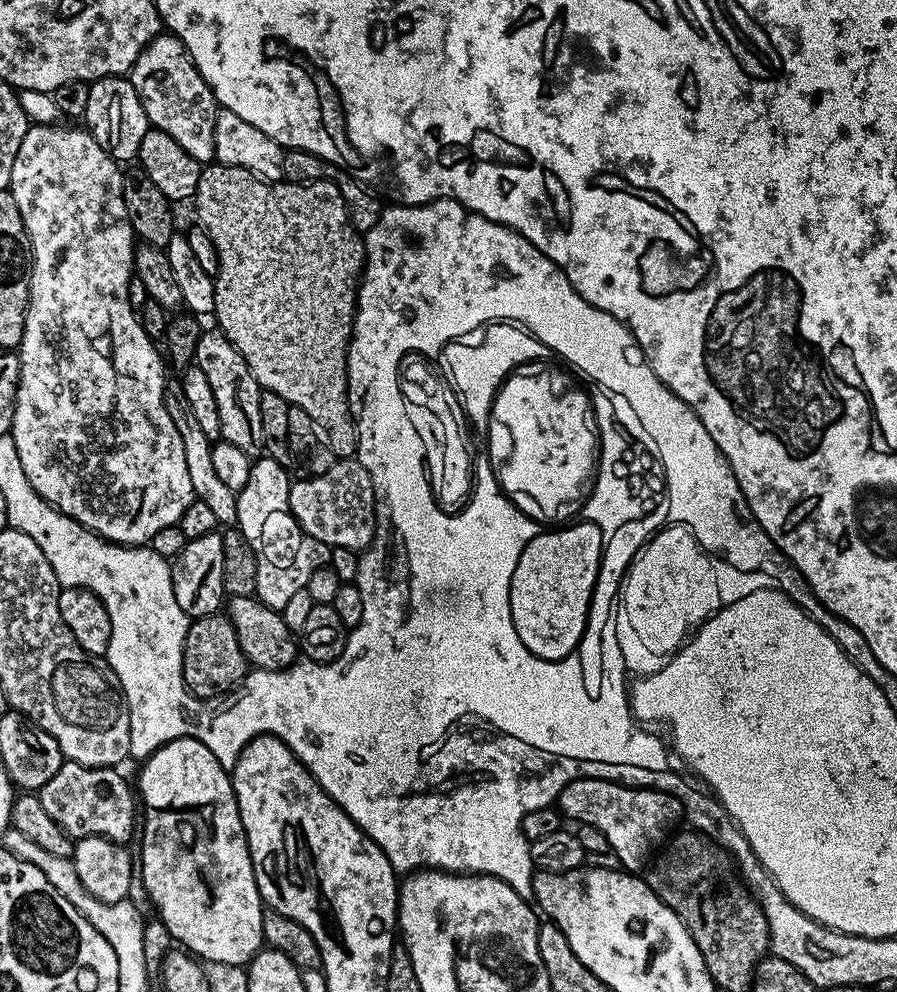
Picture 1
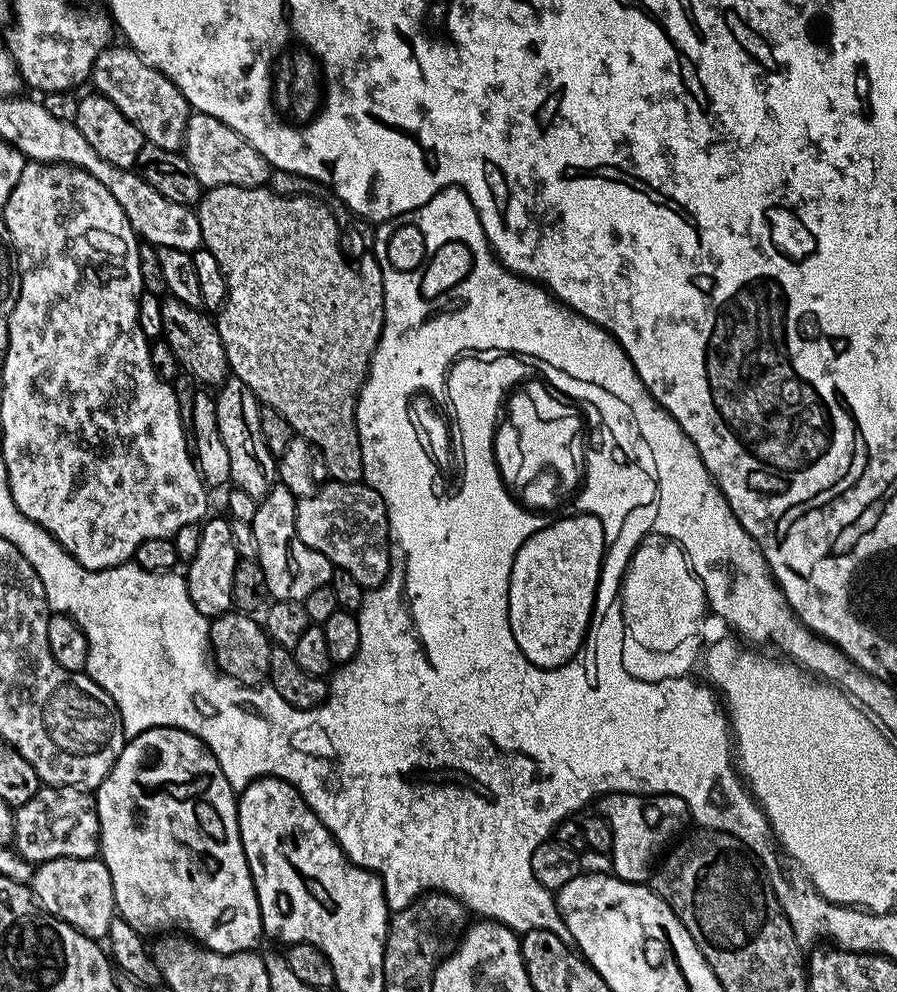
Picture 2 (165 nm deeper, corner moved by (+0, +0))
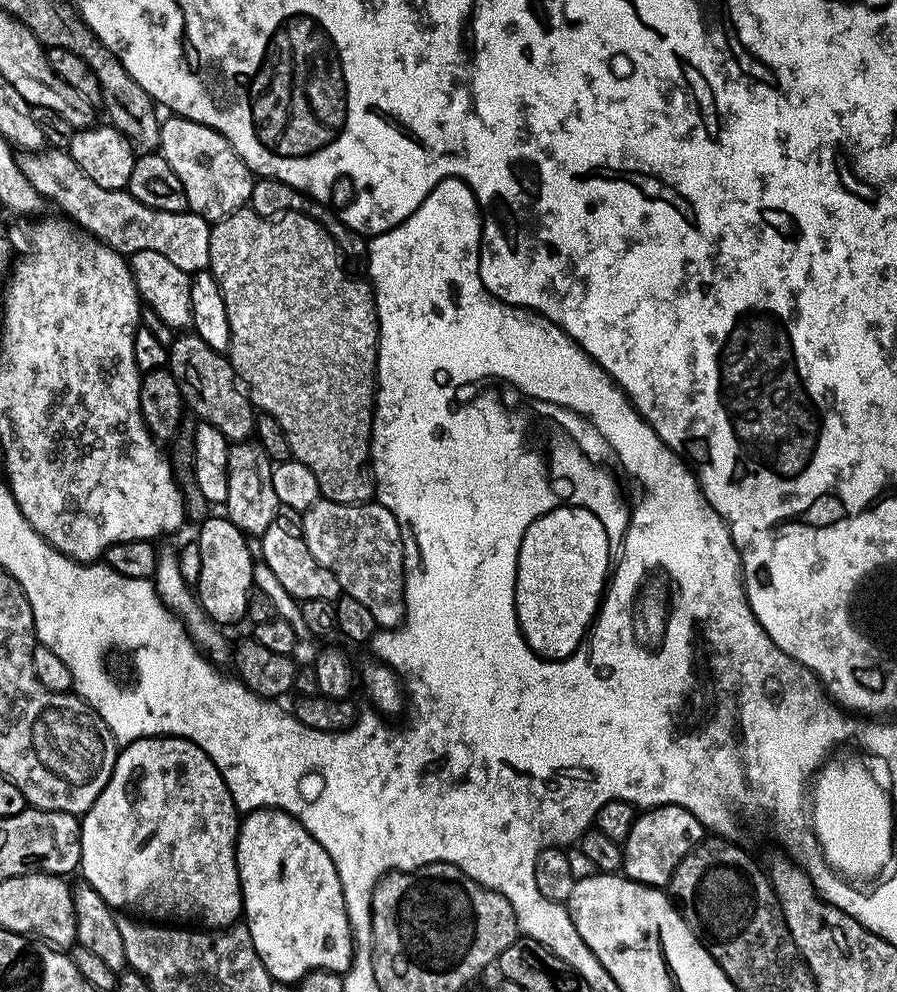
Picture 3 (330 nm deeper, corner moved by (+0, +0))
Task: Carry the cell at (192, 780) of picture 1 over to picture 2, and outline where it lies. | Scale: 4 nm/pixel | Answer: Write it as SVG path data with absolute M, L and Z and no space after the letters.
M151 728L142 734L131 737L118 754L112 771L99 788L94 792L96 809L100 819L100 850L99 859L104 861L106 870L110 870L110 882L114 882L114 902L119 919L125 920L135 932L149 934L168 934L179 930L191 939L201 943L211 952L234 954L250 952L262 940L262 918L256 897L256 887L248 869L248 859L240 841L240 827L236 813L237 793L232 791L230 782L226 782L226 774L222 774L222 766L214 758L214 754L194 734L181 728Z

